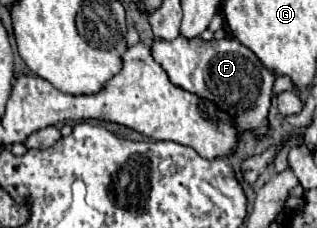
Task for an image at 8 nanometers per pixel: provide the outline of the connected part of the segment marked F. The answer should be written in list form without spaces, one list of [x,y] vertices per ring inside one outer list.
[[[177,36],[175,40],[169,42],[153,38],[151,54],[155,62],[159,62],[165,68],[173,84],[201,98],[209,98],[221,108],[227,108],[229,114],[235,118],[239,132],[247,130],[257,130],[259,134],[267,132],[267,112],[271,106],[271,88],[275,76],[241,42],[237,42],[235,38],[211,42],[205,42],[201,38],[185,40],[183,36]]]

